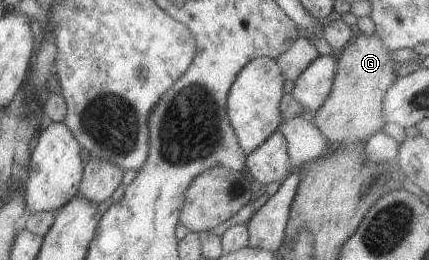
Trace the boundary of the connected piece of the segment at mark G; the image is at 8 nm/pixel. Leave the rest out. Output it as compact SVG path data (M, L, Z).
M356 33L355 38L338 53L337 74L329 98L320 106L312 119L326 142L331 146L349 146L357 140L366 141L383 130L383 100L385 92L397 82L397 62L391 58L391 50L377 34Z

